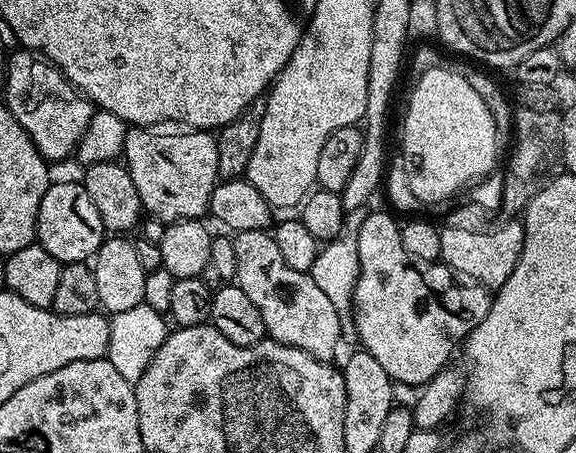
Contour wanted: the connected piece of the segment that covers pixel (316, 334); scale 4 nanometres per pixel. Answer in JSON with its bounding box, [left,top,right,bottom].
[232,231,343,360]

